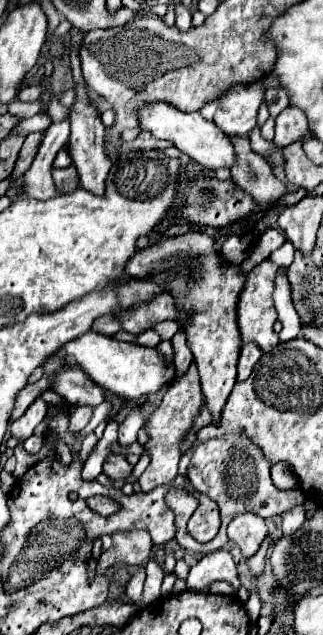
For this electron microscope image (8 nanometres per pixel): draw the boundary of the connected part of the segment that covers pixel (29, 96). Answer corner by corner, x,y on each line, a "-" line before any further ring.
40,85
28,86
21,89
17,96
22,102
33,102
38,100
42,93
42,87

